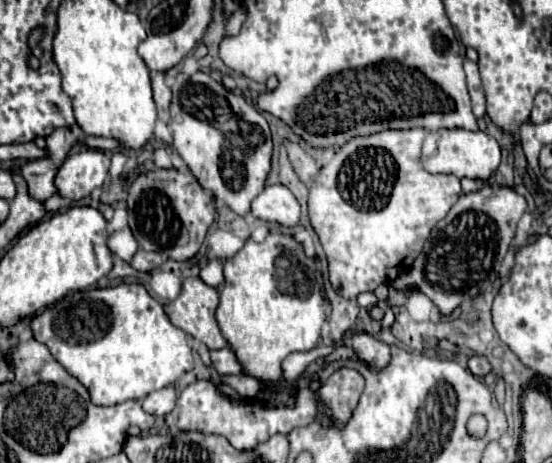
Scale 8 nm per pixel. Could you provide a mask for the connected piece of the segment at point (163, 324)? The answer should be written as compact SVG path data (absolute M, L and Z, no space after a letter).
M137 283L71 293L33 317L31 329L35 339L49 347L53 359L89 391L93 405L119 405L129 399L143 399L151 391L175 383L183 373L193 369L193 353L185 331L175 327L165 315L163 305Z

